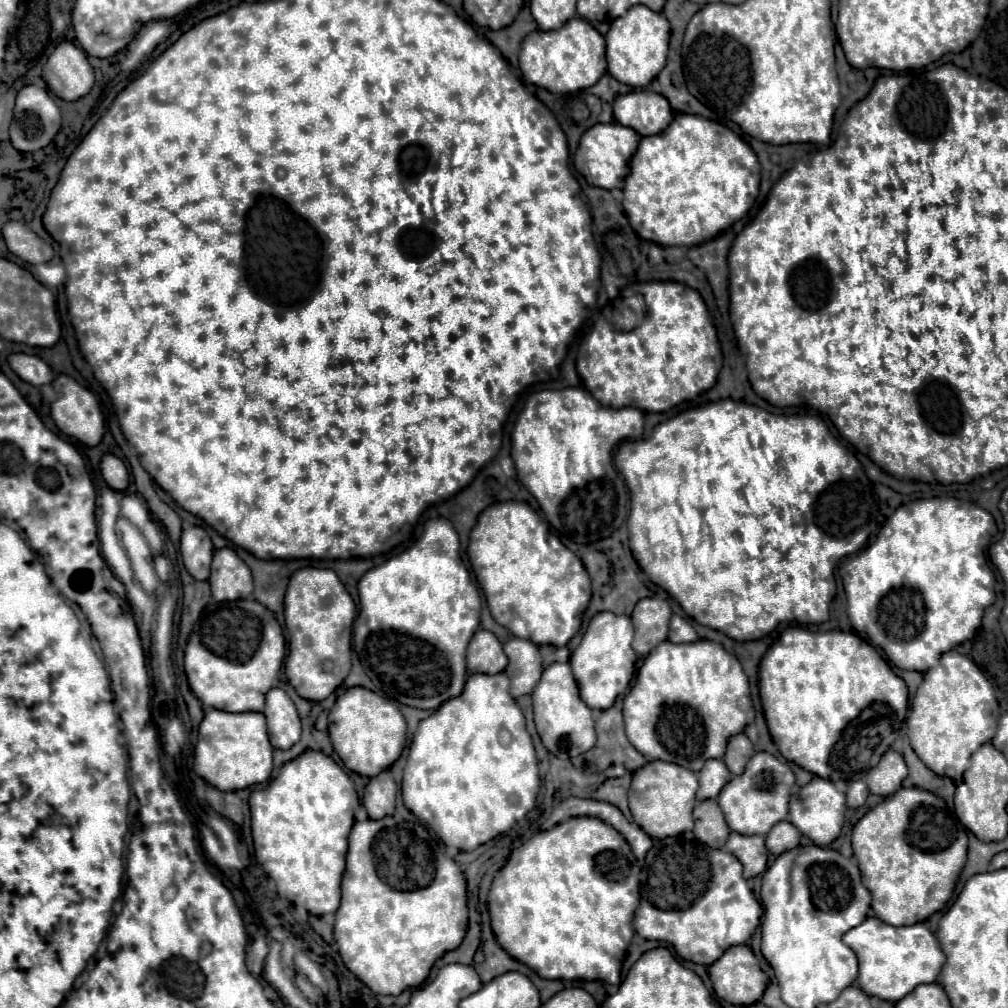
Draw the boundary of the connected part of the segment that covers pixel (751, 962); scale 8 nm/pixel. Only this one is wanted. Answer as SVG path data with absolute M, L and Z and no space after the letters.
M731 946L717 962L709 966L713 990L719 998L749 1006L759 1002L768 978L749 946Z

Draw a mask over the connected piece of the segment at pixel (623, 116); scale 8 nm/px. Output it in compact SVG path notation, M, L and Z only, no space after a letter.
M635 90L615 98L615 120L623 126L635 128L641 136L651 136L667 128L673 120L673 110L665 96L653 90Z

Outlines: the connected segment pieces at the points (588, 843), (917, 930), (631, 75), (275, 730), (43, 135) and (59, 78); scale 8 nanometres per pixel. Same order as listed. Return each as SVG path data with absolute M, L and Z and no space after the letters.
M577 816L577 818L565 820L557 826L553 826L551 830L535 834L533 838L523 842L519 848L511 850L507 864L497 872L497 876L491 884L491 890L489 890L491 928L495 932L499 946L505 952L509 952L515 960L527 964L541 978L547 978L547 980L601 980L607 984L619 984L621 962L623 962L625 950L635 934L633 932L633 914L639 908L639 870L641 870L639 862L635 860L627 840L623 840L623 836L619 836L619 832L615 832L615 828L611 828L607 822L603 822L595 816Z
M867 918L857 928L851 928L843 936L843 942L859 958L857 984L869 996L877 996L889 1002L901 1000L903 996L907 996L907 992L911 992L911 988L919 984L935 982L941 966L945 964L945 956L939 948L939 942L923 922L895 928L879 918Z
M647 6L629 8L629 12L617 20L613 20L609 32L605 34L607 40L607 64L609 74L623 84L633 88L645 88L651 80L663 70L669 52L669 32L671 24L663 16L663 12L653 12Z
M271 688L265 696L267 732L273 748L289 750L301 736L301 720L293 700L281 688Z
M33 84L19 90L13 112L9 134L19 152L35 152L47 146L61 126L61 112L51 94Z
M61 42L55 48L43 66L43 80L49 90L63 100L79 100L95 84L93 68L87 62L85 52L73 42Z

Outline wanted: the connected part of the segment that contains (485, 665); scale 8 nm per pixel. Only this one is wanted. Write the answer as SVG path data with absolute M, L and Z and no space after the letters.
M479 628L467 648L467 670L499 674L507 668L507 656L493 632Z

